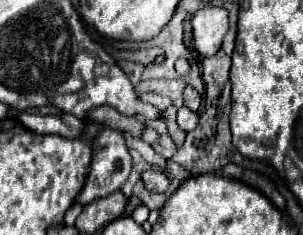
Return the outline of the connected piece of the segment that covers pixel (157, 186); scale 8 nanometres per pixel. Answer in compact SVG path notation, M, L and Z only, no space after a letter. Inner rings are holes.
M147 170L147 172L143 172L141 180L143 180L143 184L145 184L145 188L149 192L165 192L167 186L169 186L167 176L163 172L159 172L159 170Z

